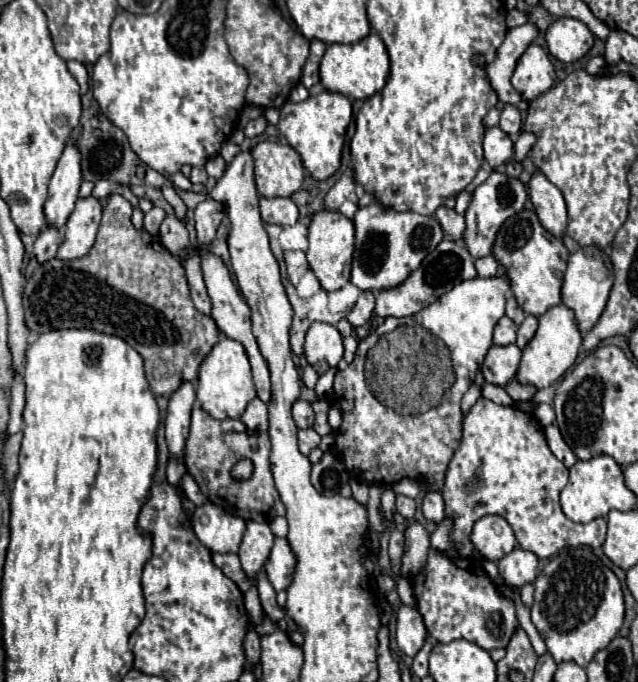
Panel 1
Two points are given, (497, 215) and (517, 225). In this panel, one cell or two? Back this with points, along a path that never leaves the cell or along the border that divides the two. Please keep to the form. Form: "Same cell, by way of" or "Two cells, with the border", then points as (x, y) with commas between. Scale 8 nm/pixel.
Two cells, with the border (492, 255), (496, 236), (504, 222), (527, 207)

